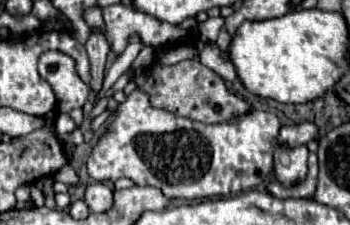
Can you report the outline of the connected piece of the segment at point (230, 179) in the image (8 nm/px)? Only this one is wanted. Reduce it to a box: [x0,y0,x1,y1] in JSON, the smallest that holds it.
[88,91,280,199]

